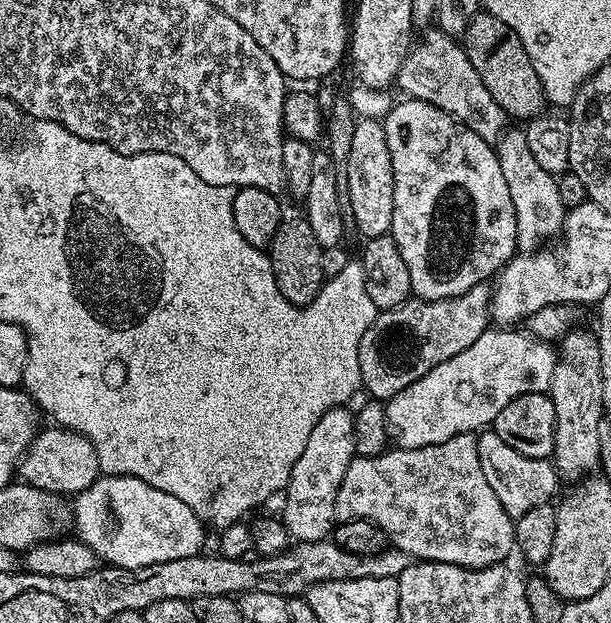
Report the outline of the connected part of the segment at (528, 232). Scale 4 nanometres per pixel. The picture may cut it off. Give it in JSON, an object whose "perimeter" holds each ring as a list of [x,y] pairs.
{"perimeter":[[[508,128],[497,142],[497,152],[501,163],[501,175],[509,183],[509,195],[513,199],[513,211],[517,215],[518,248],[534,251],[550,237],[558,238],[563,227],[565,208],[563,207],[556,174],[545,171],[538,163],[533,151],[529,151],[529,139],[522,128]]]}

